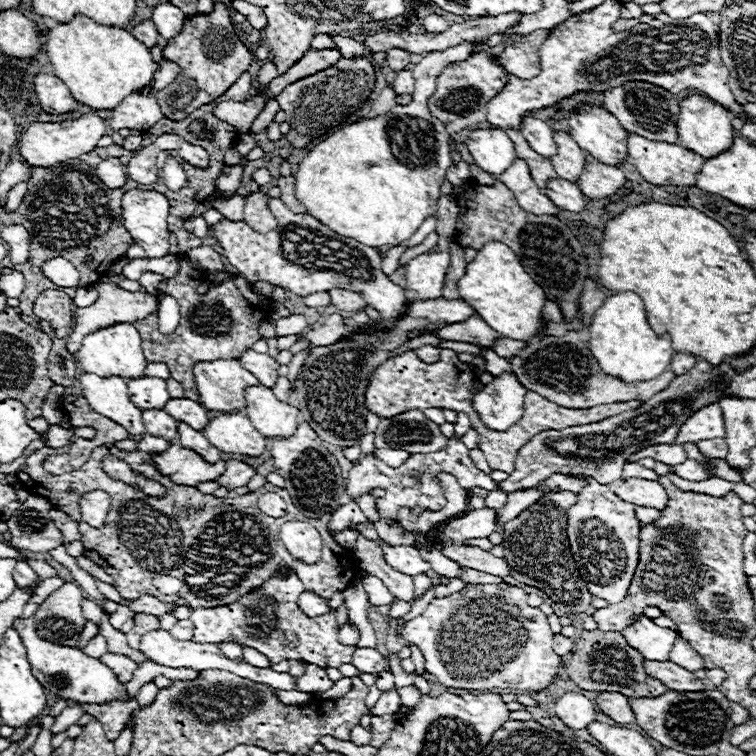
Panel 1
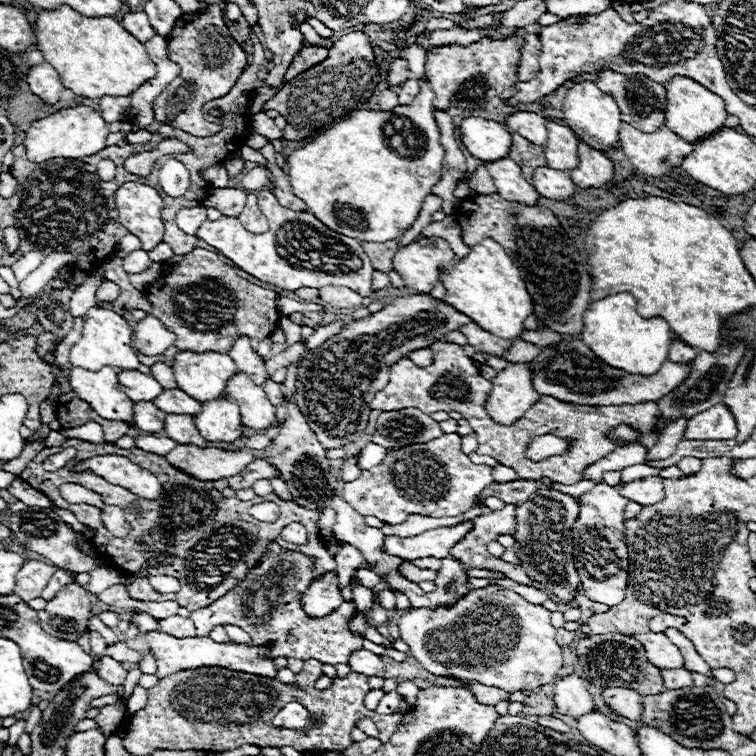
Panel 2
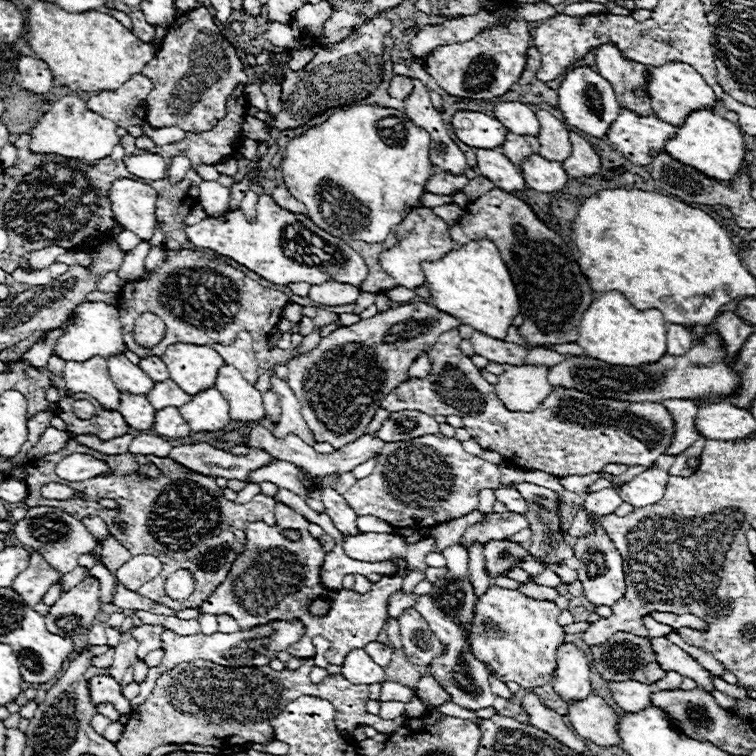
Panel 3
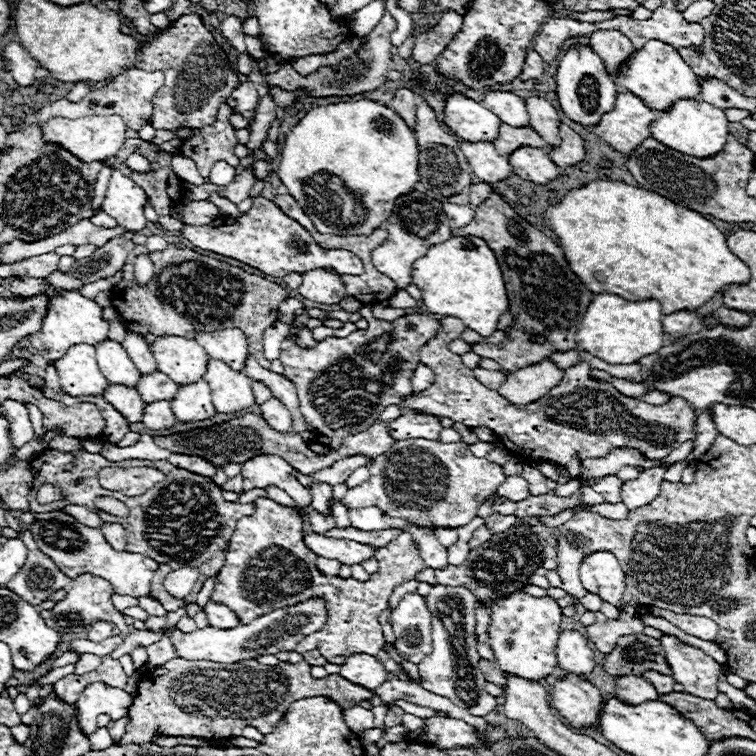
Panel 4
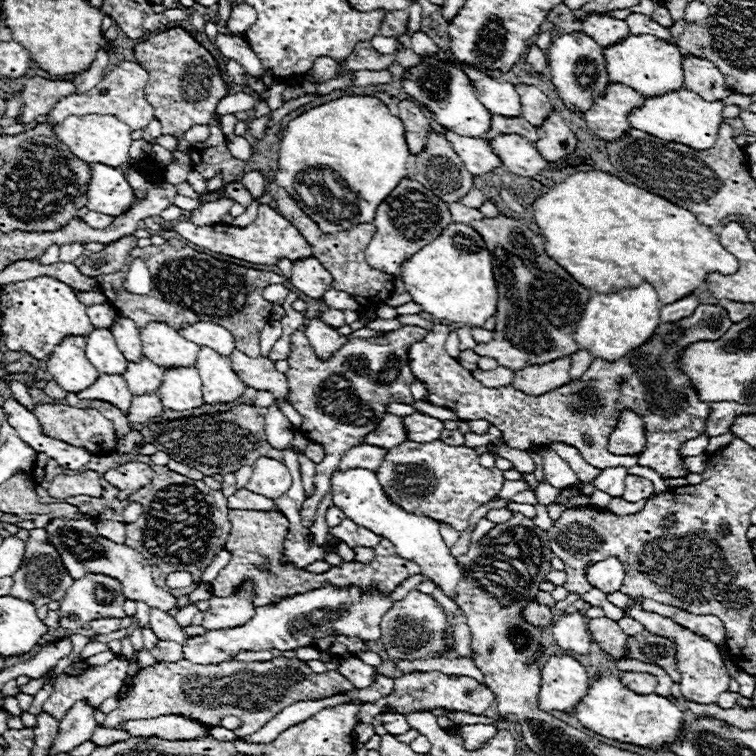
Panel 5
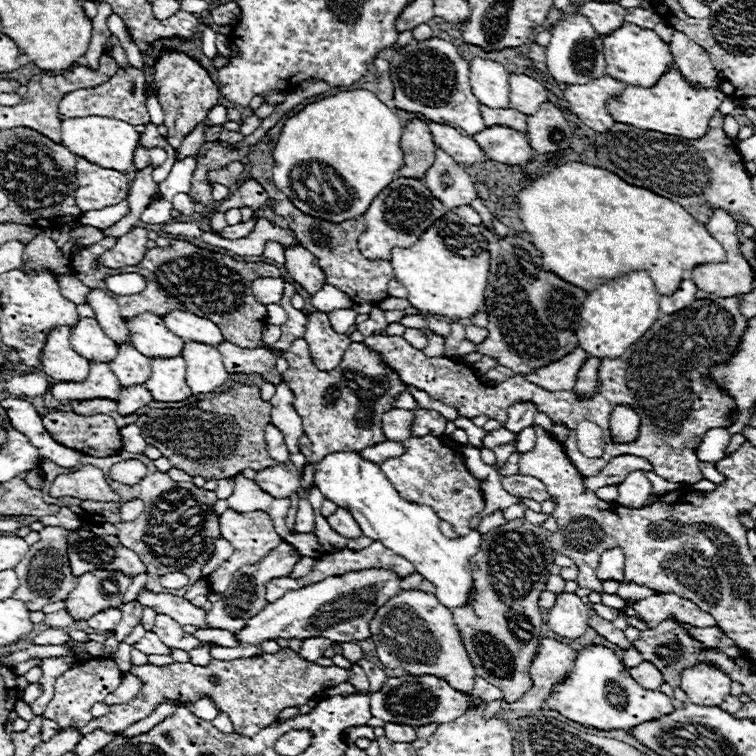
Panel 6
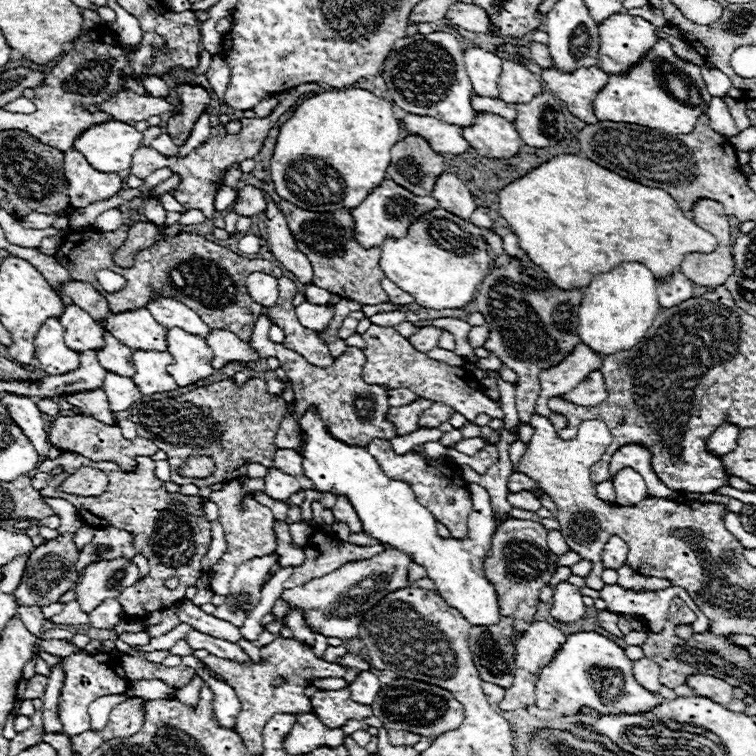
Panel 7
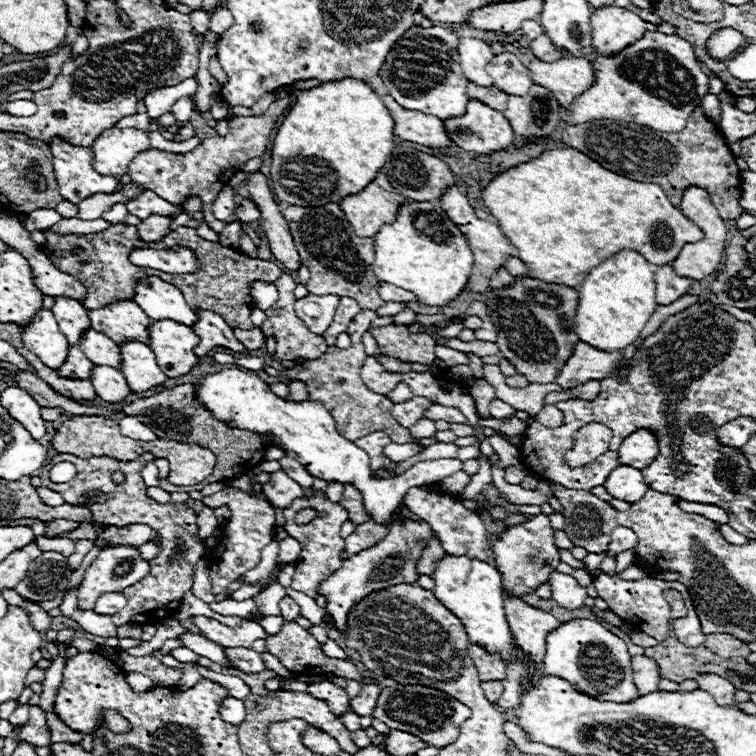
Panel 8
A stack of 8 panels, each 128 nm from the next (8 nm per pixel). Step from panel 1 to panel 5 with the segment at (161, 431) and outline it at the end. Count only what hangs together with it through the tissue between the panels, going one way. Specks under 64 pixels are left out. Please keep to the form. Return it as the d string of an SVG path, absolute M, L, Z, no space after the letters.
M100 374L90 388L76 392L76 396L82 400L98 398L104 402L114 402L114 406L118 406L124 414L130 408L130 398L132 398L126 380L120 374Z

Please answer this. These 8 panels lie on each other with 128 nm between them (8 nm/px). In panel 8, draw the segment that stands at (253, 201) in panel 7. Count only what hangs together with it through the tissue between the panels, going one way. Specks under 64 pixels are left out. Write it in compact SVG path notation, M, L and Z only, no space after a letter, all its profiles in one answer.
M244 198L244 200L238 204L234 216L236 216L240 222L248 222L248 224L260 220L260 212L258 212L256 204L254 204L252 200L248 200L248 198Z

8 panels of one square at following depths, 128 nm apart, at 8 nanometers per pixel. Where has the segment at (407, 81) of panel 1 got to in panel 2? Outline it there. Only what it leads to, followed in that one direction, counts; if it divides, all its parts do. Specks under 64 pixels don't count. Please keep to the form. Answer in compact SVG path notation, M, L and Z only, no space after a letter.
M408 80L402 88L400 88L400 104L402 106L406 106L406 104L412 104L412 100L418 96L418 92L420 92L420 84L418 84L418 80Z

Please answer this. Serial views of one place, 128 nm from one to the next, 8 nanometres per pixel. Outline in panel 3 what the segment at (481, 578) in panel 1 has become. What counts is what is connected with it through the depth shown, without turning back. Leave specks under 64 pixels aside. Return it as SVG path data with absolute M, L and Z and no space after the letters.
M522 584L520 592L526 594L526 596L532 596L532 598L536 598L536 600L548 600L548 602L554 602L554 600L560 596L556 588L538 586L538 584Z

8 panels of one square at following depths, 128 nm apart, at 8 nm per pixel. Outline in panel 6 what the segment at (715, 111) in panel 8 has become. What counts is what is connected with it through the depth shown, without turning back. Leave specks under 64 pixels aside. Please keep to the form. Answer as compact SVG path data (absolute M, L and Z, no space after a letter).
M724 114L722 120L724 120L724 126L722 128L724 128L726 136L728 138L736 138L738 136L738 130L740 130L740 124L736 122L736 118L732 114Z

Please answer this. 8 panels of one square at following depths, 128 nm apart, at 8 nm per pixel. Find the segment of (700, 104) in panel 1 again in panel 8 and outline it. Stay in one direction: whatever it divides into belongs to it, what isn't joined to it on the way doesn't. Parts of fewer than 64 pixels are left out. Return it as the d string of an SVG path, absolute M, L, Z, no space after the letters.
M602 6L594 8L590 16L592 28L592 46L600 54L614 54L614 50L622 50L630 42L642 38L644 20L620 6Z

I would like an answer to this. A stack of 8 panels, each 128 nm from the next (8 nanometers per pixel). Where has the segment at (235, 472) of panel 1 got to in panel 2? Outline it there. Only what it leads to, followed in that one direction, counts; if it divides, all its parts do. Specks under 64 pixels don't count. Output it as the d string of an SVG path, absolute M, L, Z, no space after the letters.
M256 460L256 462L252 462L250 466L246 466L240 474L236 474L234 478L230 478L228 484L230 484L232 490L242 490L242 488L250 488L250 486L252 486L256 480L260 480L260 478L270 480L270 478L282 478L282 476L280 476L280 472L276 470L276 466L272 466L270 462L266 462L266 460Z

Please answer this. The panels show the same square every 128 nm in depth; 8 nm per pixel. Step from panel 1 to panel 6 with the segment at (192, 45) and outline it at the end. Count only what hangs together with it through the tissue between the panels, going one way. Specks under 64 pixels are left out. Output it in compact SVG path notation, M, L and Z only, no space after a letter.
M162 52L158 62L154 64L154 92L158 94L158 102L164 110L164 126L168 128L166 140L172 148L180 148L182 140L200 124L206 120L210 108L218 104L220 92L218 86L210 80L208 72L180 52Z

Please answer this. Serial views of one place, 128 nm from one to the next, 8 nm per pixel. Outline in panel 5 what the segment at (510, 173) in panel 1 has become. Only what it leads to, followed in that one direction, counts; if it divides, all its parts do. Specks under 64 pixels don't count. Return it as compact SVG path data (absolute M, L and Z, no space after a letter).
M444 130L442 134L450 142L452 150L462 158L466 170L470 170L472 174L484 174L486 170L494 170L494 166L502 166L500 158L488 148L482 138L460 136L452 130Z

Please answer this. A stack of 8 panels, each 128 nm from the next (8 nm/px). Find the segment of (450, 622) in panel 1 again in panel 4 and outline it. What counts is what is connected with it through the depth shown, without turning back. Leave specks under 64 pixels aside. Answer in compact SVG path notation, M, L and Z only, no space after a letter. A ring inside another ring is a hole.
M518 592L502 598L491 608L491 623L488 627L488 644L498 658L502 672L518 674L520 678L540 680L554 672L556 660L556 640L560 634L562 610L552 598L534 598L530 594ZM406 594L400 604L392 610L388 616L388 622L392 626L392 632L396 636L394 648L404 660L410 660L414 664L422 662L423 658L432 652L432 614L426 608L426 598L420 594Z

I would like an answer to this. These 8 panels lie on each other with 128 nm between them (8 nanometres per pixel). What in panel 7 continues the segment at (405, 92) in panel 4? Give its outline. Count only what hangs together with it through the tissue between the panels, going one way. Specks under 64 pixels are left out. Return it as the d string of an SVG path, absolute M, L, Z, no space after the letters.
M406 136L404 140L400 140L394 148L392 148L392 162L388 166L386 176L390 180L394 180L396 184L400 184L402 188L406 188L408 192L416 194L416 196L430 196L434 190L434 184L438 180L438 176L444 172L446 164L444 158L440 154L436 154L428 142L420 136Z

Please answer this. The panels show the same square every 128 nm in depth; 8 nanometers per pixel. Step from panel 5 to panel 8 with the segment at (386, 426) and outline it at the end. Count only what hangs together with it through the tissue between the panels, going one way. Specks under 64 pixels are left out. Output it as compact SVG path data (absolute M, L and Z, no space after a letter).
M414 396L414 398L410 398L410 402L398 402L398 404L394 404L392 414L394 414L394 418L396 418L402 426L410 428L410 426L414 426L414 424L424 416L424 412L426 412L430 406L432 406L432 402L430 402L428 398L418 398L418 396Z

